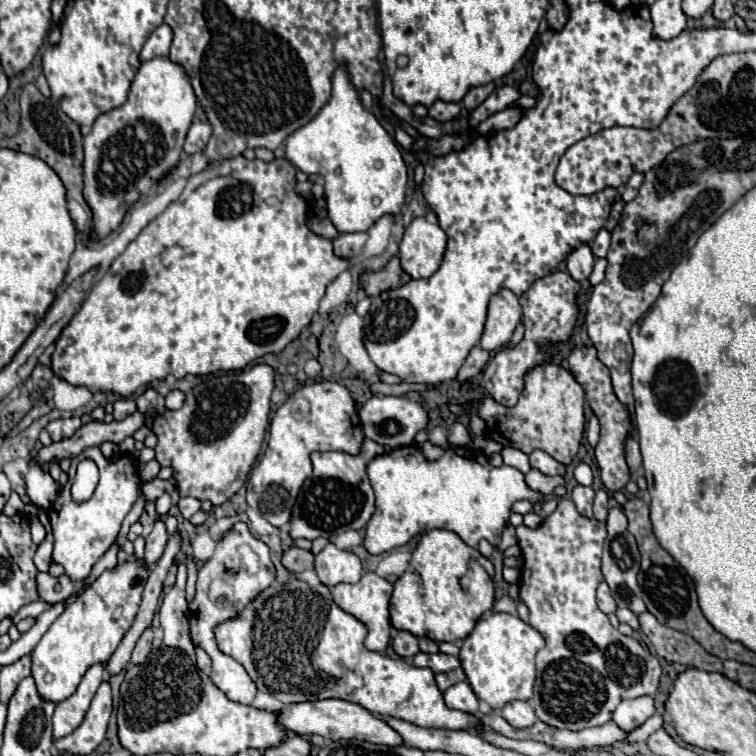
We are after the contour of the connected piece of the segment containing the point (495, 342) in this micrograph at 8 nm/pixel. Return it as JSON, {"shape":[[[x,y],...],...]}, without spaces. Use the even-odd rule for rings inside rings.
{"shape":[[[503,288],[489,300],[489,312],[485,322],[485,332],[481,336],[481,348],[493,352],[499,350],[503,344],[507,344],[523,316],[519,298]]]}

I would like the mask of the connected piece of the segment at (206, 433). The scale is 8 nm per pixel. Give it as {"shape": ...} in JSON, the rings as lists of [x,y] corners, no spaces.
{"shape":[[[255,364],[241,372],[225,372],[203,380],[185,394],[185,402],[179,410],[165,410],[153,422],[153,432],[159,442],[155,446],[157,462],[173,468],[179,496],[193,496],[197,500],[209,500],[213,506],[227,502],[247,480],[251,466],[255,464],[261,444],[269,426],[269,404],[273,392],[273,368],[267,364]]]}

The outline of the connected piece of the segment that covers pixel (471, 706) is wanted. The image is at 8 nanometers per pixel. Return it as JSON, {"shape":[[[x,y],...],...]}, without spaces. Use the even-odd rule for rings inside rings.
{"shape":[[[459,682],[451,688],[447,688],[443,692],[443,698],[445,698],[445,704],[449,708],[455,708],[455,710],[463,710],[467,714],[479,714],[479,700],[475,696],[475,692],[471,690],[469,682]]]}

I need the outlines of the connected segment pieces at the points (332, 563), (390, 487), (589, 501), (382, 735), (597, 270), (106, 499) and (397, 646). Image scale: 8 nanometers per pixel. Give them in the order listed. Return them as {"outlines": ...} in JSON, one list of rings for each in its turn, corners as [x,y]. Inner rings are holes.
{"outlines":[[[[327,544],[321,554],[315,556],[315,570],[319,580],[333,588],[341,582],[357,584],[363,572],[359,556],[355,556],[351,550],[339,550],[335,544]]],[[[451,448],[449,452],[437,460],[425,458],[419,450],[403,452],[385,452],[381,456],[375,456],[367,464],[367,476],[375,492],[375,512],[365,528],[365,540],[363,546],[369,554],[385,554],[393,548],[399,548],[407,544],[413,536],[423,534],[433,528],[445,528],[455,532],[467,546],[477,548],[481,540],[489,540],[493,546],[499,546],[501,532],[509,524],[511,506],[517,500],[527,500],[531,504],[539,504],[543,500],[543,494],[529,488],[525,482],[525,474],[511,466],[495,468],[485,454],[477,452],[475,448]]],[[[575,486],[571,492],[571,500],[575,502],[579,514],[583,514],[585,518],[593,516],[593,498],[595,498],[595,492],[593,488],[587,488],[587,486]]],[[[317,700],[317,702],[301,702],[291,704],[279,714],[279,724],[287,730],[293,730],[297,734],[319,734],[327,740],[367,740],[373,744],[385,744],[385,746],[403,746],[403,740],[399,740],[399,732],[395,732],[389,724],[383,724],[381,716],[375,716],[367,712],[359,704],[351,704],[347,700]]],[[[605,258],[596,259],[593,272],[589,277],[589,282],[591,286],[595,286],[603,281],[606,267],[607,267],[607,260]]],[[[97,446],[85,448],[79,456],[75,456],[71,460],[69,474],[73,474],[79,460],[85,460],[85,458],[91,458],[93,462],[97,462],[99,474],[101,474],[97,490],[91,496],[91,500],[81,502],[81,504],[73,502],[70,492],[71,484],[68,483],[63,487],[59,498],[55,500],[55,504],[49,510],[49,520],[53,526],[53,534],[55,534],[53,562],[61,564],[65,568],[65,574],[73,582],[83,582],[91,574],[91,568],[97,564],[97,560],[111,548],[111,544],[115,542],[115,538],[121,530],[121,522],[125,520],[127,512],[131,510],[131,506],[137,500],[137,492],[141,486],[141,478],[137,476],[137,468],[131,458],[121,456],[117,460],[107,460],[107,458],[103,458],[103,454]]],[[[397,630],[393,632],[393,640],[391,640],[391,646],[395,650],[395,654],[399,654],[401,658],[407,658],[411,660],[417,652],[419,652],[419,644],[417,644],[417,638],[405,630]]]]}

